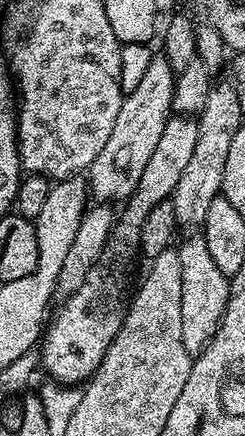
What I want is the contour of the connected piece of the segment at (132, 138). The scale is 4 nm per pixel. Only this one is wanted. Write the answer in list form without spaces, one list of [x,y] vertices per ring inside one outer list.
[[[153,56],[142,80],[125,93],[122,108],[118,108],[118,120],[114,120],[114,128],[110,131],[110,140],[106,140],[102,152],[94,156],[86,171],[87,186],[96,202],[116,204],[119,198],[131,198],[138,188],[138,180],[142,180],[142,172],[146,172],[146,164],[150,164],[158,140],[162,140],[162,128],[166,128],[169,118],[173,117],[176,76],[177,71],[172,70],[166,59]]]

